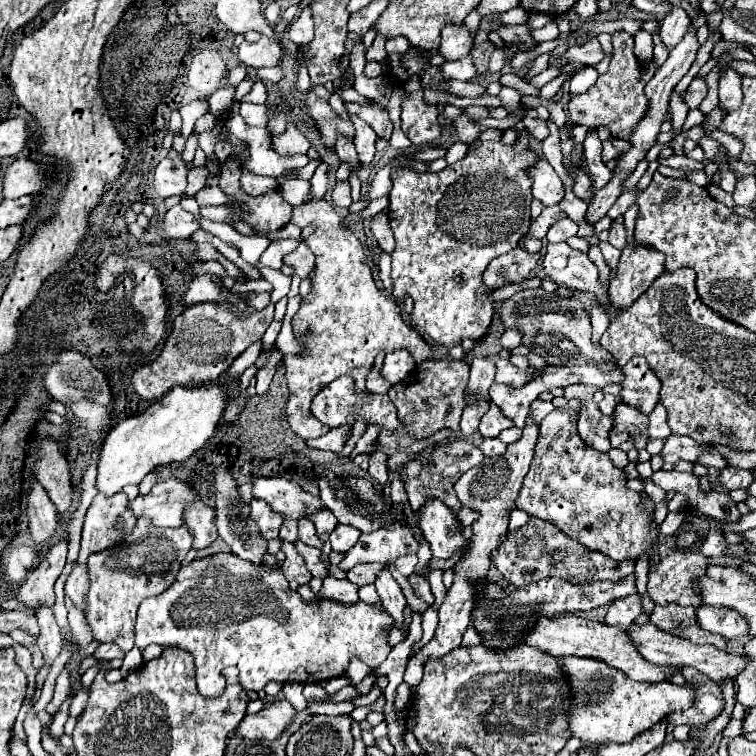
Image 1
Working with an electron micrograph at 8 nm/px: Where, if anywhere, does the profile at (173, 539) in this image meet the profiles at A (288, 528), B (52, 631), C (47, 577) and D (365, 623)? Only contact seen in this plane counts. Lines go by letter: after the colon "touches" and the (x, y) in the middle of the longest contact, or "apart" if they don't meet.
A: apart
B: apart
C: apart
D: touches (147, 598)

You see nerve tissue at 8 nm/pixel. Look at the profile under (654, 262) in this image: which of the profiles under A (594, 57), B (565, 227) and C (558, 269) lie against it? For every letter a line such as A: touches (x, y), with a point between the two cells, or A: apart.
A: apart
B: apart
C: touches (610, 297)

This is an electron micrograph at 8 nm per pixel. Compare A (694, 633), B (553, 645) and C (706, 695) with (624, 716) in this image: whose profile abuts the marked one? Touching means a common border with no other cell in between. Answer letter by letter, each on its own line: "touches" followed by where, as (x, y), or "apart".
A: apart
B: touches (614, 668)
C: touches (692, 700)

